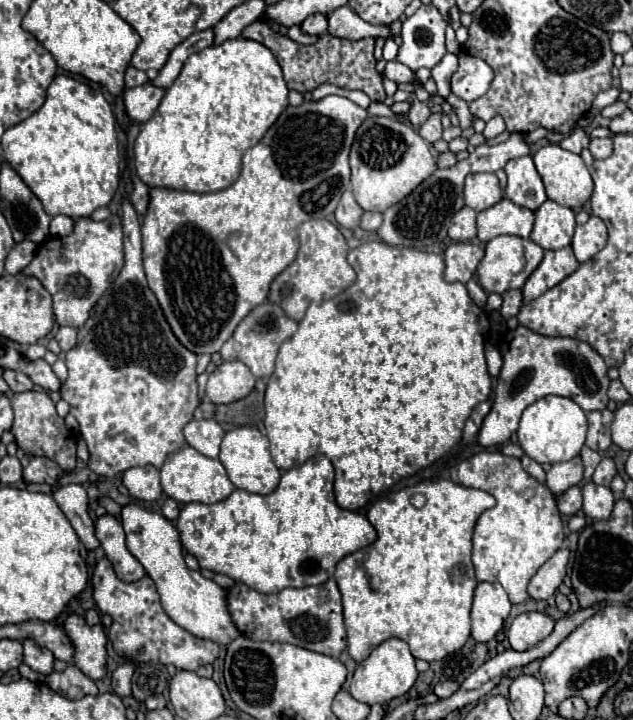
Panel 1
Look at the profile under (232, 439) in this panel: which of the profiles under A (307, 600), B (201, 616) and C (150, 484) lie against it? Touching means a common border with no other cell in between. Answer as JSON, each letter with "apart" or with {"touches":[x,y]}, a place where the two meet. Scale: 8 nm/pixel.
{"A":"apart","B":"apart","C":"apart"}

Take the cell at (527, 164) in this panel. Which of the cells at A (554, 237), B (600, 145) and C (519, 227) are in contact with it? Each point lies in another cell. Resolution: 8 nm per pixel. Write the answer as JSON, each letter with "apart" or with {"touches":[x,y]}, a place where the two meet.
{"A":{"touches":[541,204]},"B":"apart","C":{"touches":[519,204]}}

